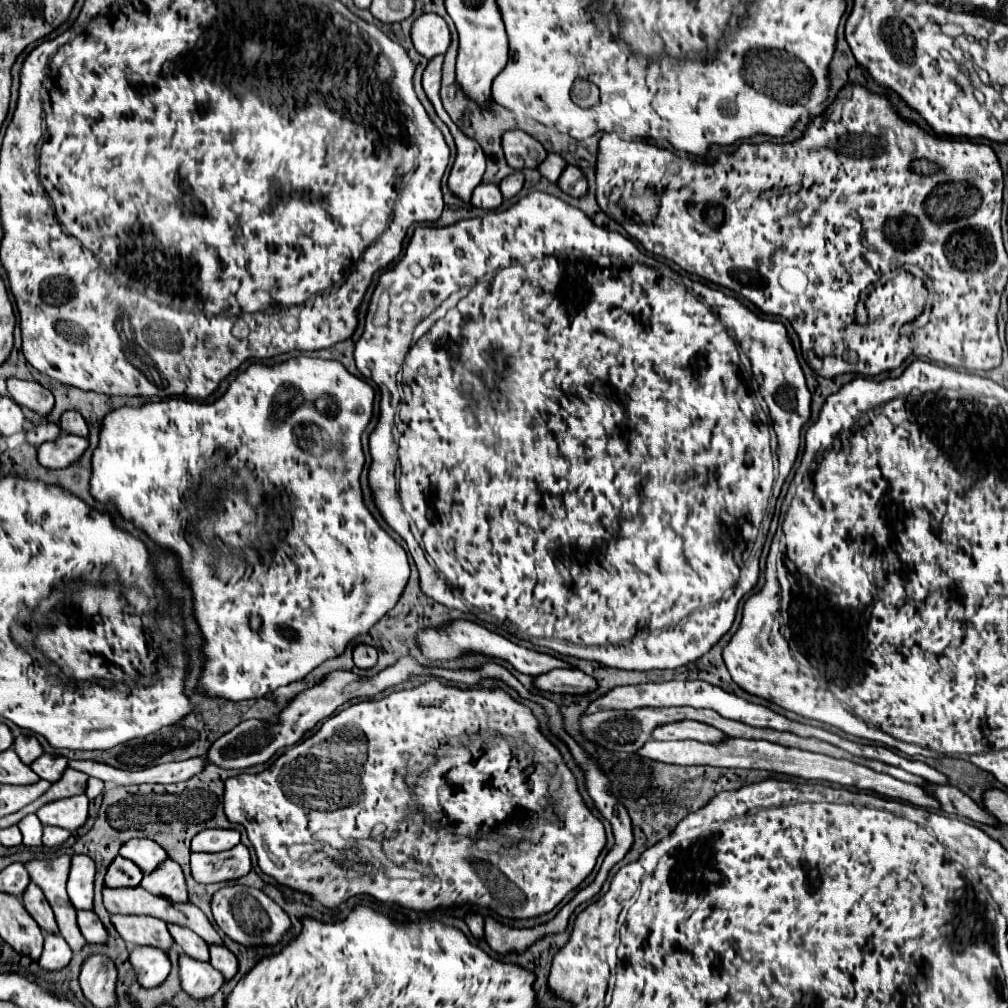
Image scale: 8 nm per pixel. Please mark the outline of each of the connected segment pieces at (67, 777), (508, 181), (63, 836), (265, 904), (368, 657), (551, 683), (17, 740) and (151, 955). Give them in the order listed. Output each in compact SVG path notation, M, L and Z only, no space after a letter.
M70 767L64 769L62 777L58 781L54 781L50 785L50 789L44 795L40 795L38 801L32 801L30 805L26 805L26 809L24 809L26 815L28 813L36 813L38 811L36 807L40 807L42 803L56 801L56 799L62 799L62 797L70 797L70 795L76 795L76 793L84 793L86 781L88 781L88 775L86 773L80 773L80 771L70 769Z
M516 171L516 173L512 173L512 175L508 175L508 177L502 179L500 191L502 191L504 199L512 199L514 195L518 195L518 191L522 189L522 185L524 185L524 175L520 171Z
M44 825L42 843L44 843L46 847L56 847L56 845L64 843L68 837L70 837L70 833L64 831L62 827L48 827L48 825Z
M226 885L212 895L210 901L216 925L240 945L274 945L274 939L282 937L290 929L288 915L262 891L248 885Z
M358 645L354 649L354 663L362 671L372 669L376 665L376 649L370 645Z
M552 669L548 673L536 675L532 687L544 693L560 693L560 691L582 693L582 691L592 691L596 683L578 669Z
M20 733L20 735L16 735L14 737L14 751L18 753L18 757L26 763L26 765L30 765L36 757L40 757L40 753L42 753L42 747L40 747L40 743L38 743L38 739L34 737L34 735L24 735L24 733Z
M132 947L130 965L142 987L160 985L170 973L170 959L158 947Z

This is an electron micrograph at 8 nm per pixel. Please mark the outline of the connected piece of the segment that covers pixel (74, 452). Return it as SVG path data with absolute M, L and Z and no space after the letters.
M60 433L56 441L44 443L38 447L36 459L46 469L64 469L84 453L86 445L88 445L86 437L76 437L76 435L68 435L68 433L62 435Z

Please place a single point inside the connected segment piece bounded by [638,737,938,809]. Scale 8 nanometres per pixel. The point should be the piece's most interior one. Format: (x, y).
(731, 752)

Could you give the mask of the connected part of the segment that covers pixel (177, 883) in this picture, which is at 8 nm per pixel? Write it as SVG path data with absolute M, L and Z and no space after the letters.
M164 859L164 863L156 867L156 871L150 871L148 875L144 875L140 885L150 893L166 897L170 901L188 901L184 873L180 865L172 859Z

